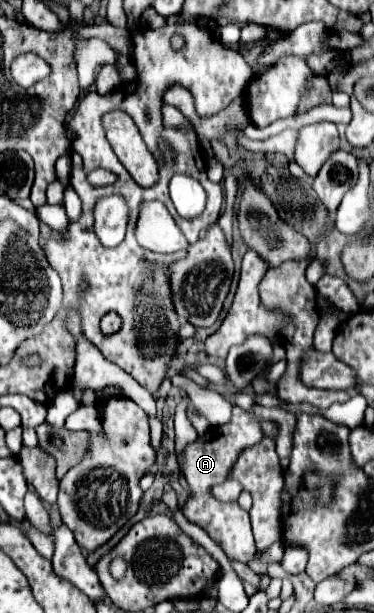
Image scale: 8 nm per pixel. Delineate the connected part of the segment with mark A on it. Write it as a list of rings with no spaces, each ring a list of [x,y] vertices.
[[[253,405],[252,411],[243,411],[243,409],[233,409],[233,419],[221,427],[211,427],[209,435],[197,437],[197,441],[189,443],[185,449],[181,449],[177,453],[177,463],[181,469],[181,475],[185,477],[187,485],[189,485],[189,497],[185,501],[185,505],[181,507],[183,515],[191,521],[197,523],[199,527],[203,527],[207,531],[207,535],[219,543],[219,547],[225,551],[225,555],[229,557],[229,561],[251,561],[257,553],[255,541],[253,541],[253,533],[251,533],[251,523],[249,523],[249,513],[245,509],[239,507],[239,503],[219,503],[213,493],[211,487],[223,483],[229,475],[233,465],[237,463],[239,455],[247,449],[253,447],[257,443],[261,443],[263,433],[261,427],[257,425],[257,417],[273,417],[279,423],[279,435],[276,441],[276,452],[280,458],[289,457],[292,445],[293,427],[295,427],[295,415],[282,409],[273,409]]]

